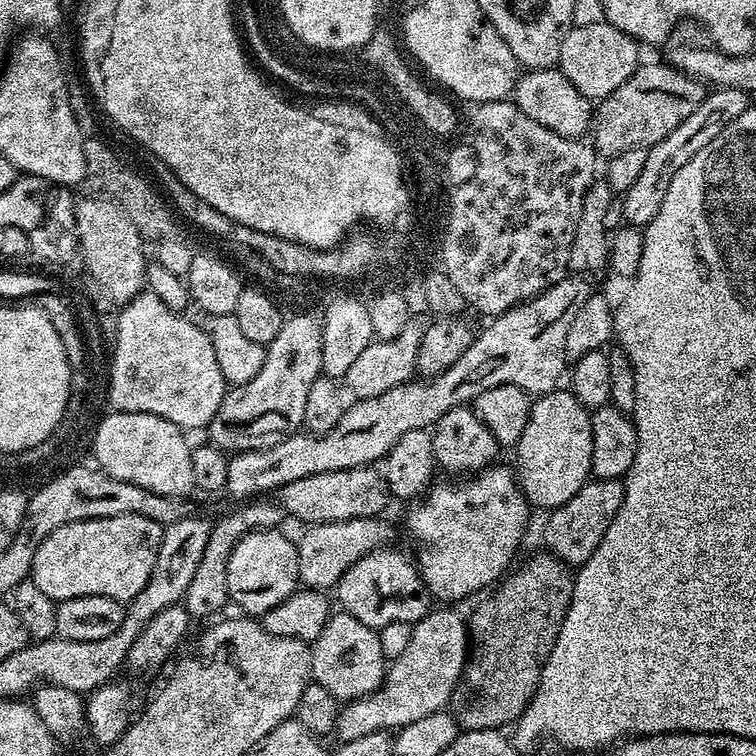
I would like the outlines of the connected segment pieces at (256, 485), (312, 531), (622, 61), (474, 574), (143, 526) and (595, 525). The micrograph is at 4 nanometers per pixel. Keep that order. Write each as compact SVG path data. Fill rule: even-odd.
M572 274L558 281L554 286L550 286L532 300L506 310L489 323L492 324L489 328L479 329L476 339L462 354L462 358L458 358L458 362L450 366L450 370L431 378L413 378L406 384L394 386L394 390L386 390L386 394L378 394L374 398L357 399L352 402L356 404L349 403L344 409L342 418L338 418L338 426L334 426L334 430L323 434L288 436L282 442L269 448L229 455L224 492L232 495L236 502L240 502L245 498L260 498L265 494L275 493L276 489L290 482L298 482L298 478L310 478L310 474L326 474L375 465L383 461L388 451L394 446L394 442L402 438L402 434L419 428L431 429L447 411L454 410L460 405L471 405L478 398L478 394L486 390L494 390L494 386L503 384L518 386L529 394L553 391L559 385L556 383L559 382L560 375L563 372L565 375L566 372L566 364L564 368L566 334L570 331L570 325L574 323L574 318L578 314L578 306L582 306L582 302L586 302L586 298L590 295L588 284L589 281L585 277Z
M367 516L366 518L354 518L353 520L313 524L305 532L308 533L301 540L298 540L296 544L300 584L317 590L335 589L336 583L342 578L342 574L346 574L346 570L350 566L354 566L354 562L358 562L358 558L362 558L366 554L376 552L382 547L391 545L393 543L392 539L396 536L395 530L380 516Z
M580 24L568 29L560 51L559 70L578 86L578 94L599 102L622 86L642 64L641 45L613 24Z
M487 467L467 478L457 479L457 484L433 483L426 495L409 507L413 508L409 510L404 524L408 527L409 538L416 543L414 563L428 588L428 595L437 601L456 602L452 600L464 600L475 592L483 593L491 589L513 567L512 559L528 528L530 505L516 481L515 471L511 467L498 467Z
M134 514L70 522L51 532L38 546L30 578L38 590L57 602L83 596L133 600L154 570L163 533L158 522Z
M589 479L588 483L562 506L551 509L547 513L548 521L544 524L543 547L552 555L569 566L579 566L588 561L590 554L598 550L602 538L606 538L606 530L610 530L610 522L618 514L624 501L624 481Z

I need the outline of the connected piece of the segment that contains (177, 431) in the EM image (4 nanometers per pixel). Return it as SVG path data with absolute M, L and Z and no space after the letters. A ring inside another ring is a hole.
M115 410L109 411L109 416L101 422L96 428L96 460L101 472L110 474L114 478L118 478L122 482L134 482L134 486L142 486L142 490L152 490L154 494L160 494L162 496L170 496L173 498L184 498L189 494L188 491L193 491L194 488L194 470L192 469L192 448L185 433L177 424L172 424L166 418L158 418L154 414L146 414L145 412L117 412Z

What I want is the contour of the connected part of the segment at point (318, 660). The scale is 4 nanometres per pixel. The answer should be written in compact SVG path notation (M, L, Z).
M336 610L329 616L326 626L322 626L320 637L311 641L310 647L312 680L326 686L326 690L334 694L337 702L362 700L380 689L380 684L384 681L386 661L377 629L362 626L358 618L346 611Z

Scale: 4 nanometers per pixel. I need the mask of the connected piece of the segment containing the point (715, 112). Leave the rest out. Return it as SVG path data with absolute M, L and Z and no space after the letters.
M716 88L709 91L707 96L696 110L677 129L671 130L660 142L648 148L646 154L646 170L630 186L630 190L622 193L624 203L624 219L636 226L647 226L654 214L662 210L662 198L666 198L666 190L670 190L670 182L674 182L674 174L702 150L702 146L710 146L726 126L730 126L750 106L750 97L747 92L737 88Z

